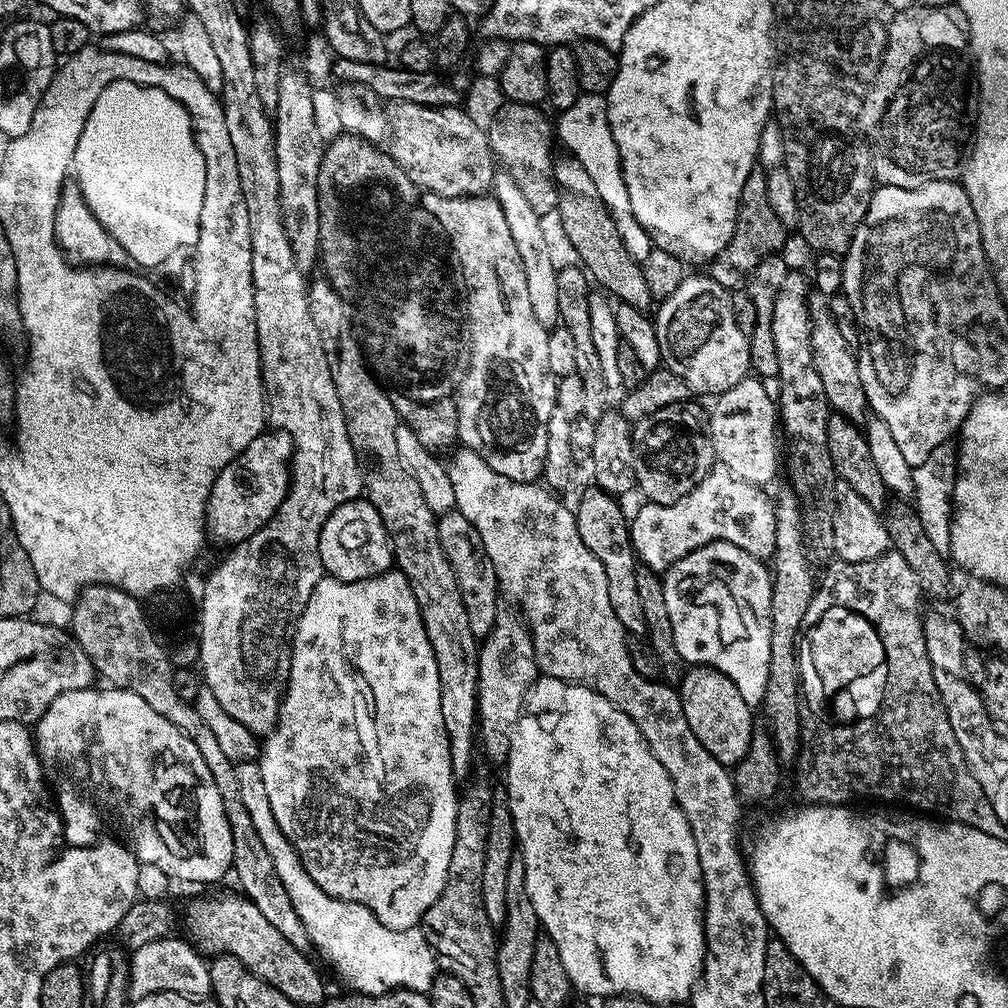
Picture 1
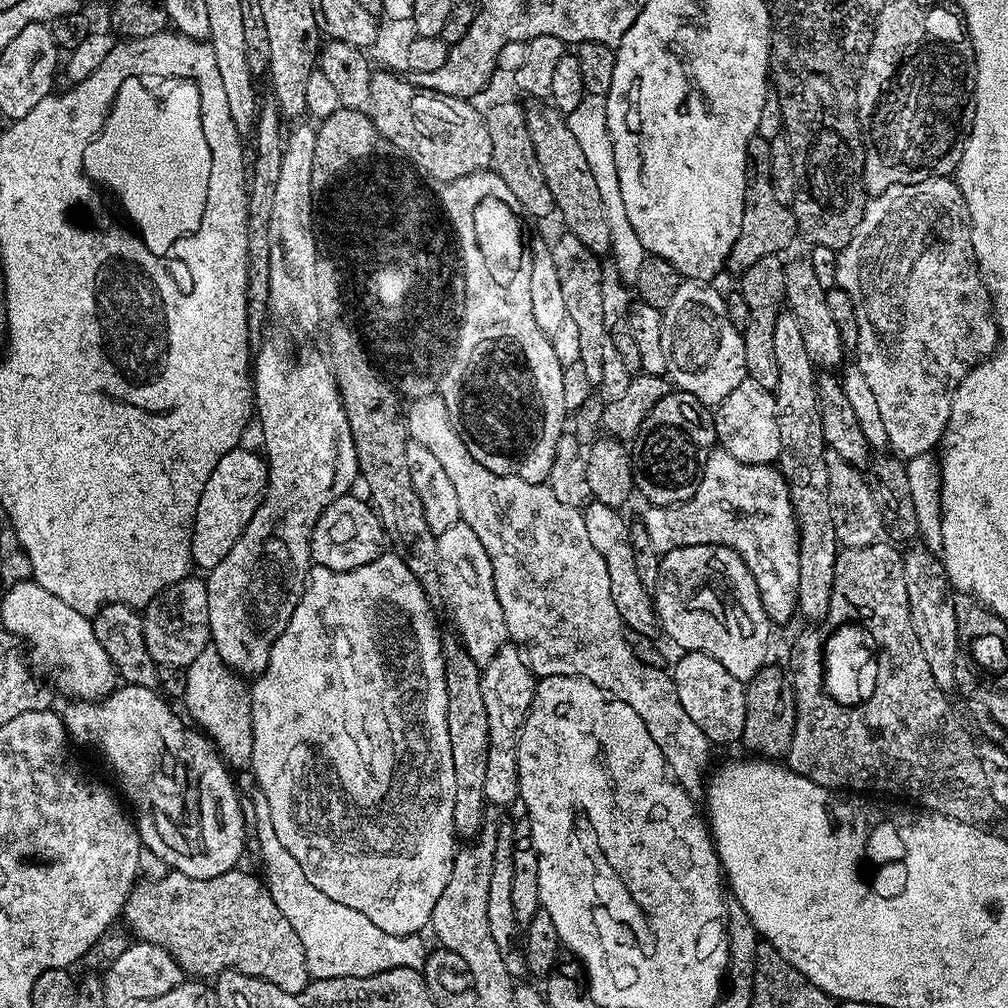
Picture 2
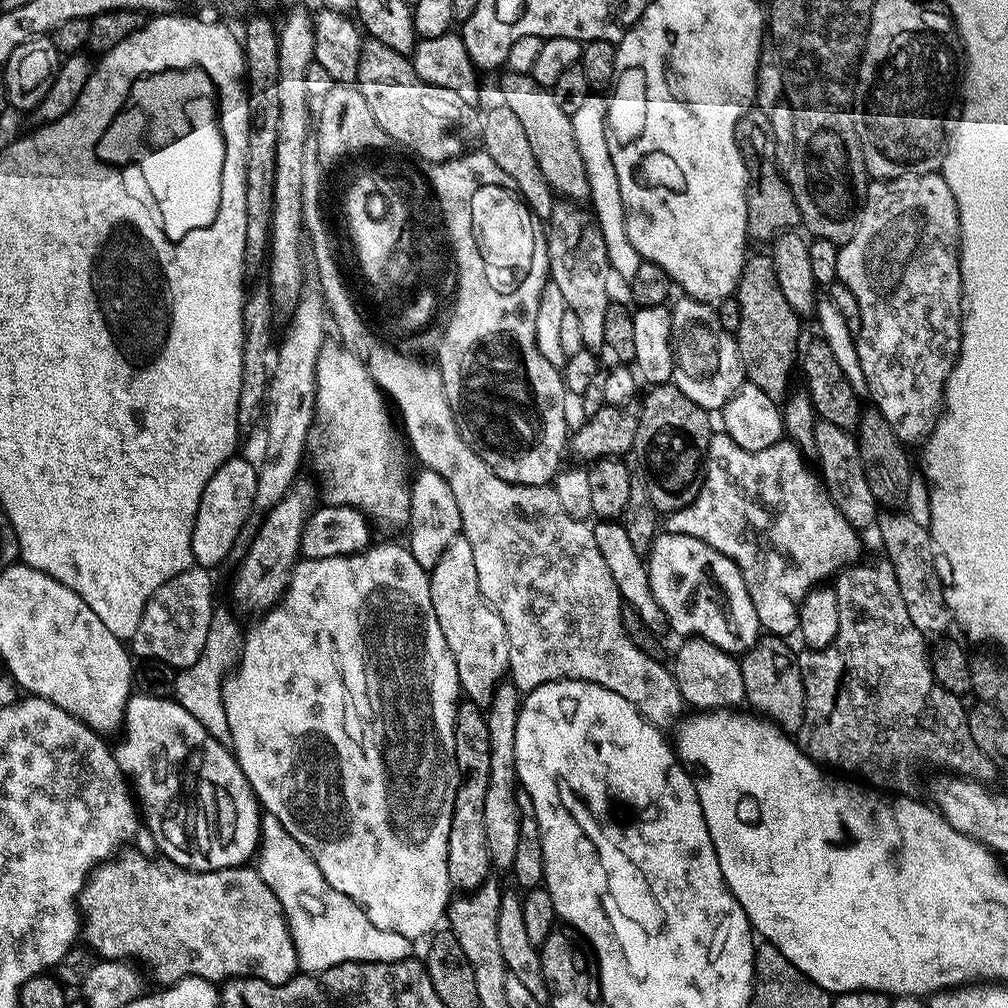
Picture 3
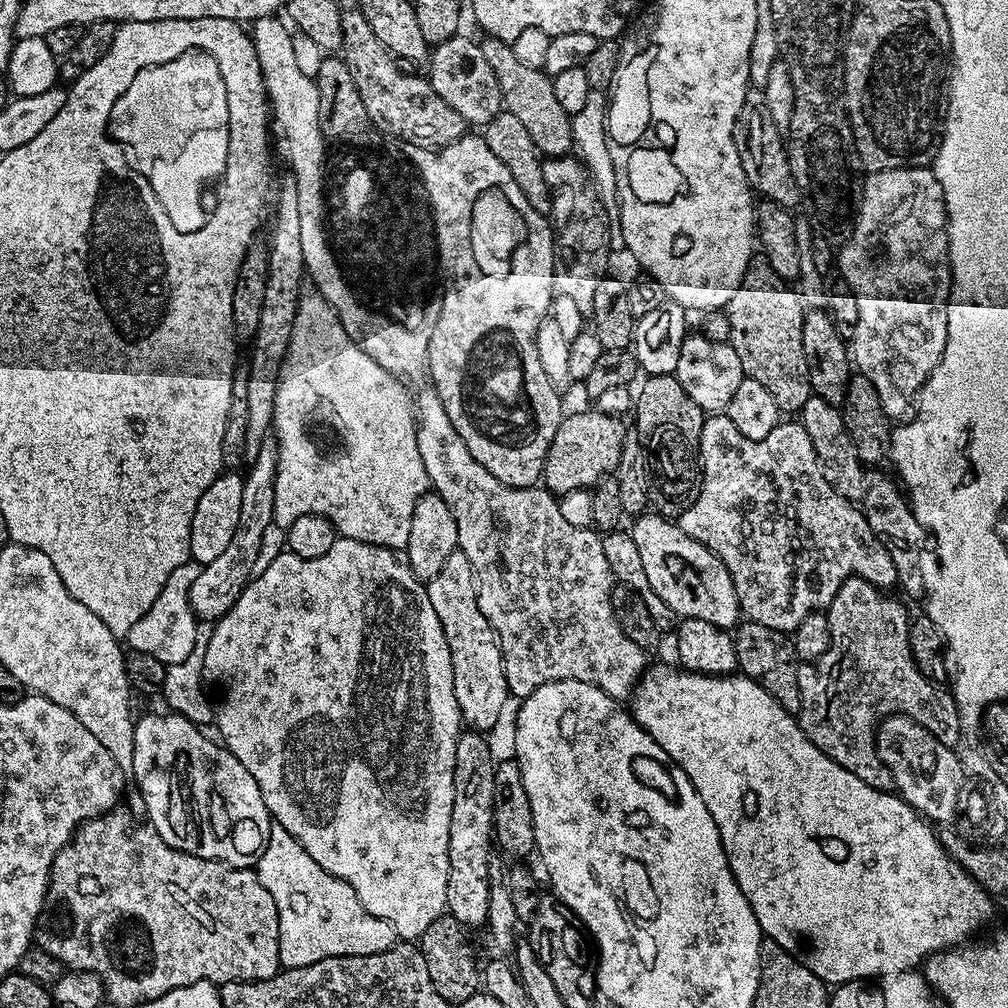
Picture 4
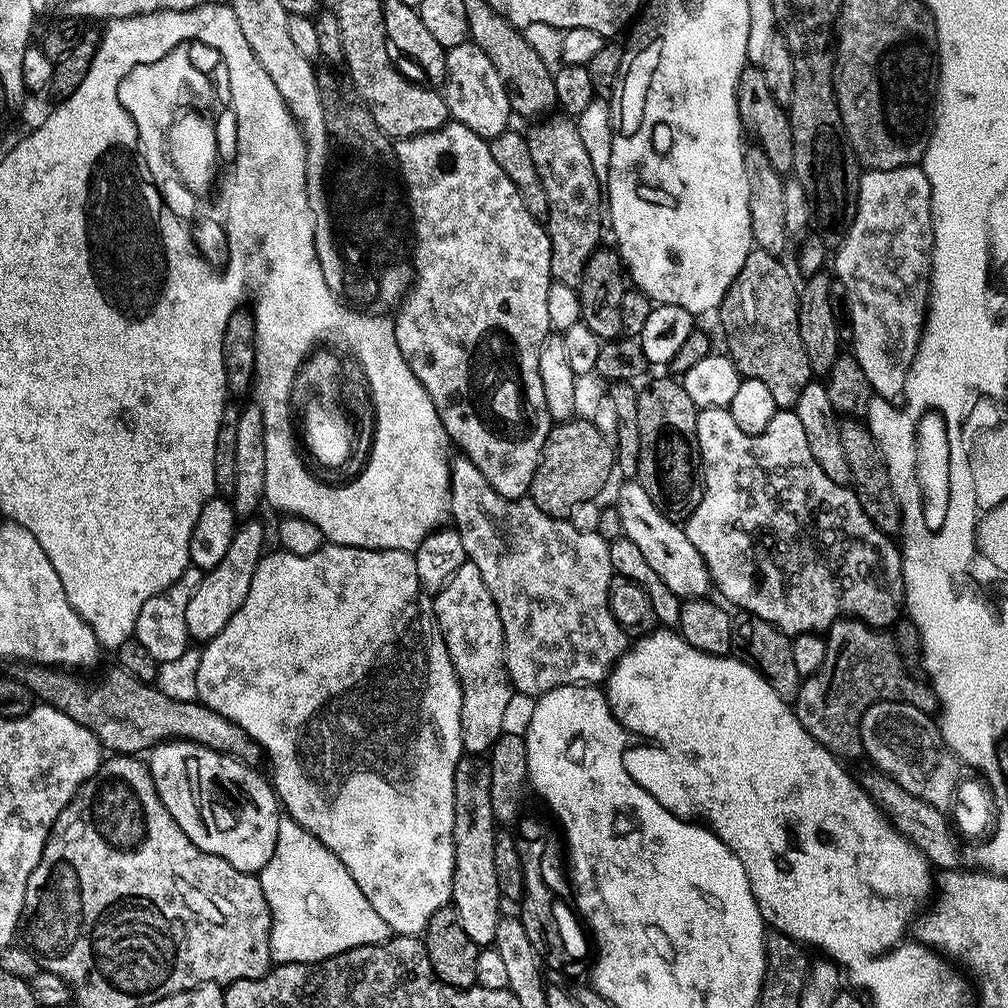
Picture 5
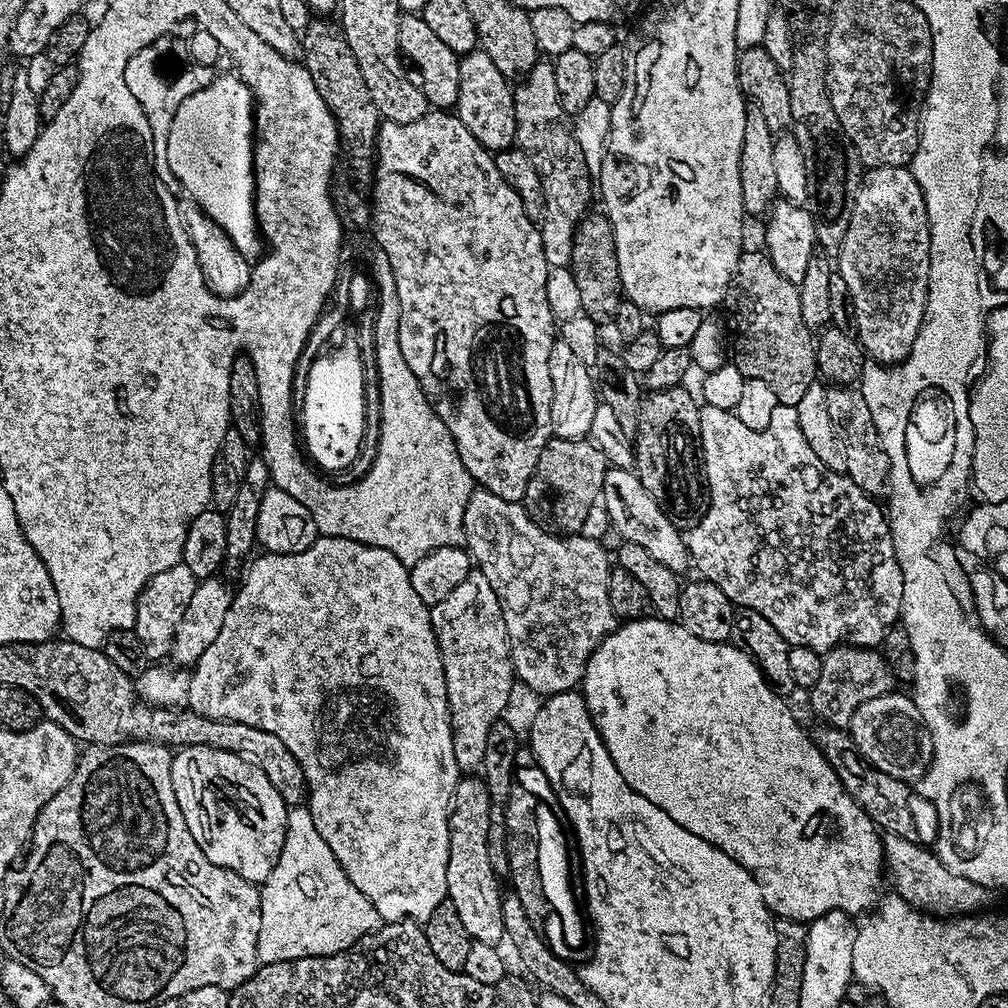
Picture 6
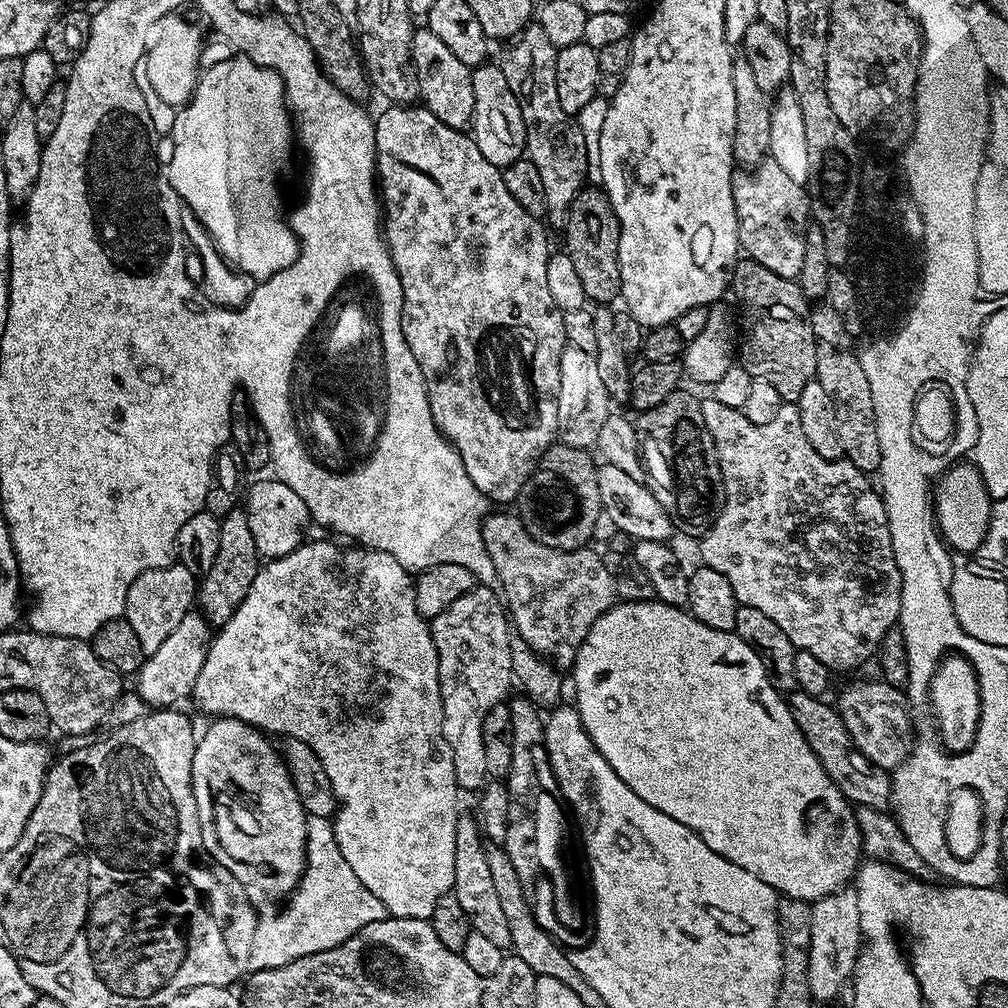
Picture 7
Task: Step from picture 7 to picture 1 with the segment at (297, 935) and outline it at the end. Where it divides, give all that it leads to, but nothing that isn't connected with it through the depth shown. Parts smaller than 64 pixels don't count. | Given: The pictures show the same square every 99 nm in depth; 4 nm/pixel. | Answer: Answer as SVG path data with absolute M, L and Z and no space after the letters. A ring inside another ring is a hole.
M243 762L236 764L238 774L238 786L242 786L242 802L246 802L246 810L250 813L250 818L258 829L258 838L266 846L270 859L274 862L274 870L278 870L278 878L282 878L282 886L286 886L286 894L290 894L290 902L294 902L294 910L298 910L298 916L308 927L308 933L312 939L312 948L320 951L326 959L332 963L332 968L349 984L353 993L362 996L380 996L383 992L395 992L397 988L408 988L412 992L431 993L432 983L438 975L438 957L428 944L428 939L424 937L423 927L408 928L404 932L395 932L382 922L378 922L376 915L369 908L361 904L347 904L345 900L334 898L326 894L306 874L294 846L284 837L278 822L274 822L274 810L270 810L270 794L266 794L266 782L262 782L262 770L259 763Z

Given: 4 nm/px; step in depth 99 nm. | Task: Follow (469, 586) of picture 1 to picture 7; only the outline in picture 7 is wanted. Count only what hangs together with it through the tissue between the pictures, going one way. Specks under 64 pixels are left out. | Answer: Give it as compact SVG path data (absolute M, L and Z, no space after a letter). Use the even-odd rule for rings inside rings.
M474 586L462 598L457 598L451 606L446 606L430 622L434 646L438 650L438 674L440 675L440 693L444 707L444 737L454 758L454 778L457 789L475 793L489 783L486 770L486 750L482 746L482 722L487 709L505 699L508 687L513 687L512 641L513 629L506 604L492 586Z

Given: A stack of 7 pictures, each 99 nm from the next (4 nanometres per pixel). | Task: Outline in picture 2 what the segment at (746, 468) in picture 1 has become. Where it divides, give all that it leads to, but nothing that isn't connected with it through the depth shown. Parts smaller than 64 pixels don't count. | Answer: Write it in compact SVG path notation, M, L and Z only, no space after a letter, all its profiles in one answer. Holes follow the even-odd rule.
M745 378L726 394L721 404L715 405L716 439L719 447L726 449L738 462L747 464L772 464L780 458L778 410L775 395L759 380Z

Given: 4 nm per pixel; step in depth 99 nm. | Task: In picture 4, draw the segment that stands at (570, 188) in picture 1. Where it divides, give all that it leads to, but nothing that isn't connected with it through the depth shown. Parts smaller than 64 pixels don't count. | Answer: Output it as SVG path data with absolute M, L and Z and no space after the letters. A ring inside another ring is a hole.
M484 38L479 41L482 54L486 54L486 62L490 62L490 70L494 70L494 78L498 78L500 93L504 99L504 108L520 119L526 126L530 138L534 138L536 148L545 157L567 156L573 151L572 117L558 106L558 98L554 95L552 77L539 68L531 68L514 54L511 43L507 40Z

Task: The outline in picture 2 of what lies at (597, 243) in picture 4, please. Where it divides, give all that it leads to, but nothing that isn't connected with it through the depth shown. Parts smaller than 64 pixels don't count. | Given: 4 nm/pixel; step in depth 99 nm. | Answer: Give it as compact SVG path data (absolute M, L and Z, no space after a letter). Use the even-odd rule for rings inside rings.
M569 232L563 233L556 244L551 245L554 266L557 267L558 282L561 283L562 298L566 302L566 314L578 325L578 339L582 354L580 361L586 366L586 375L590 377L593 386L602 382L602 346L606 342L606 328L604 332L604 300L606 293L602 290L603 266L601 260L584 243L579 242Z

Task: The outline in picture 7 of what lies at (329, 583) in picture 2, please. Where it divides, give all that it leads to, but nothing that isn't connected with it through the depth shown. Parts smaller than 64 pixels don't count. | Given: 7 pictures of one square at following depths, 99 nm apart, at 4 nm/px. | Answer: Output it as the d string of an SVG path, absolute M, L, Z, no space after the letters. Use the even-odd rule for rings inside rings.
M335 539L332 540L312 540L299 544L293 552L280 556L276 560L268 560L259 570L254 578L254 586L250 586L250 594L246 594L246 598L242 598L242 602L238 606L238 610L234 610L234 614L226 621L225 624L219 625L220 632L211 637L208 653L202 662L202 671L198 674L198 682L194 682L194 690L192 691L191 699L196 700L196 704L204 712L209 712L209 717L212 718L231 718L233 720L241 720L252 727L260 729L265 734L273 734L272 732L281 732L281 737L287 738L293 736L298 738L298 742L306 742L306 746L310 746L310 750L314 750L314 754L318 754L318 762L322 762L322 770L326 770L326 778L330 778L330 786L336 795L337 810L334 819L332 820L332 829L334 830L334 838L338 842L338 850L342 850L342 858L346 858L346 862L350 862L350 870L354 870L354 874L358 878L358 882L362 882L362 886L366 886L366 890L370 890L370 894L374 894L374 898L378 898L384 903L385 913L393 916L405 916L406 918L414 918L415 920L428 920L432 915L434 906L438 902L438 898L449 895L452 891L452 883L454 882L454 830L456 829L456 818L458 809L456 809L456 795L458 789L456 779L454 778L454 758L450 746L444 737L444 707L442 706L442 694L440 693L440 675L438 674L438 650L434 646L434 638L432 637L432 629L429 621L424 619L422 614L418 614L418 606L416 605L416 585L414 583L413 573L407 572L402 566L398 566L398 561L395 558L390 558L390 554L379 552L376 548L365 548L363 546L348 546L352 548L343 548Z

